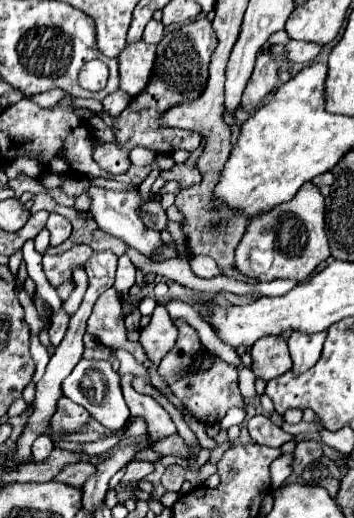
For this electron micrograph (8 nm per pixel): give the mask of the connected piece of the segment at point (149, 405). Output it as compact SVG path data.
M133 374L121 376L121 388L123 388L125 402L131 410L131 418L141 416L147 422L147 434L149 434L147 444L153 444L153 440L165 438L169 434L175 434L177 428L175 428L169 412L153 396L139 394L131 382L133 382Z

